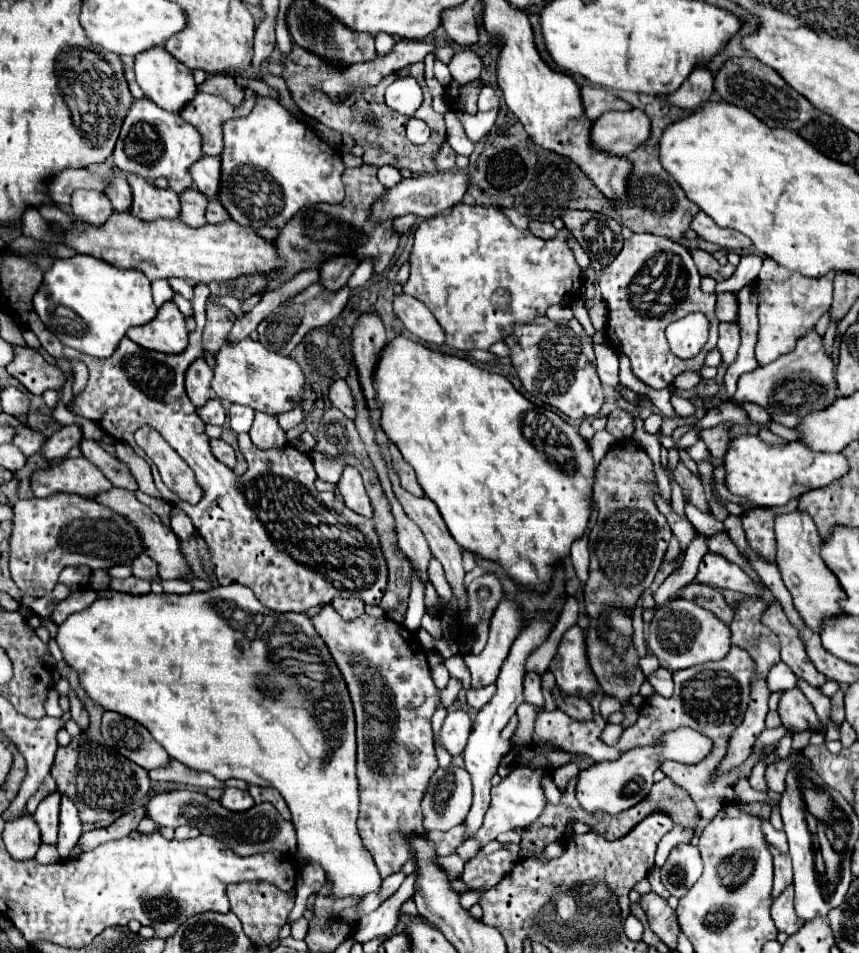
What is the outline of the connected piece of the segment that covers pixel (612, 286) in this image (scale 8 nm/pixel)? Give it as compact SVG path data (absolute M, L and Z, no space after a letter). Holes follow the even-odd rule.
M633 234L625 240L623 250L617 254L617 258L603 270L599 278L603 300L607 302L608 320L606 336L611 346L616 346L615 352L627 354L631 360L633 374L643 380L647 386L661 390L667 388L667 384L685 370L699 370L709 350L717 344L717 326L719 320L715 316L715 294L703 294L699 288L701 274L697 272L693 258L689 250L665 236L657 234ZM657 252L667 254L667 270L659 274L639 274L649 260L657 256ZM657 280L663 280L663 284L657 284ZM691 312L703 312L711 322L711 336L709 336L709 350L701 350L691 360L677 358L667 340L665 340L665 328L669 322L675 322L677 318L683 318Z

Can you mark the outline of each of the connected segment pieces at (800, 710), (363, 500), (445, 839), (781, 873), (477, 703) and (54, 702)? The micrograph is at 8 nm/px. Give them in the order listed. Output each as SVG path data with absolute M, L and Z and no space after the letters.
M791 688L791 690L783 690L781 698L779 698L779 716L785 728L793 728L797 732L805 730L805 728L823 728L813 706L809 704L809 700L805 698L805 694L799 688Z
M353 466L343 468L337 490L343 496L345 506L349 506L351 510L355 510L361 516L367 516L367 518L371 516L371 502L369 502L365 488L363 488L363 480L361 480L361 474L357 468L353 468Z
M459 824L447 832L439 832L439 830L433 830L433 832L427 832L427 836L435 842L437 846L437 854L439 856L449 856L457 850L457 846L465 840L465 824Z
M771 846L771 852L773 852L773 862L775 862L775 880L773 880L771 898L777 898L793 882L793 872L791 872L789 856L781 856L773 846Z
M481 686L481 688L469 688L467 690L467 704L475 710L481 710L483 704L493 696L493 686Z
M51 688L51 692L49 692L49 700L45 702L45 706L47 706L47 714L49 714L49 716L59 718L59 716L63 714L61 708L59 708L59 694L57 694L55 688Z

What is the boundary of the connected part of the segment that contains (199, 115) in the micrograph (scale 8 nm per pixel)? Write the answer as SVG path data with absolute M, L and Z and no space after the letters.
M197 92L195 98L183 106L179 116L193 124L201 134L203 154L221 154L221 124L229 118L245 116L253 108L253 96L247 96L241 106L233 106L221 96L211 96Z

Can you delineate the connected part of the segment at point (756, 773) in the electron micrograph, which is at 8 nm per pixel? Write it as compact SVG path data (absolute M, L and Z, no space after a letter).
M761 758L753 770L751 770L751 776L749 776L749 784L753 790L759 790L759 792L767 792L767 780L765 780L765 758Z

